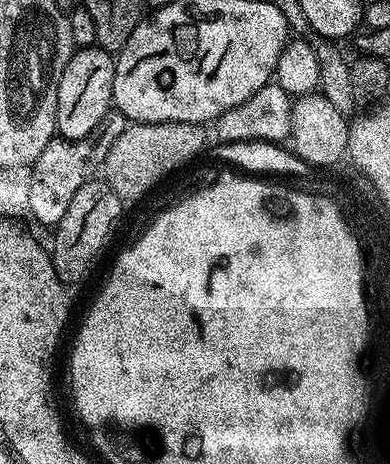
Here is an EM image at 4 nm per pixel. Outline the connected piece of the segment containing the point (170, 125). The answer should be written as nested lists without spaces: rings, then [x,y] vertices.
[[[136,122],[129,124],[113,142],[102,173],[113,192],[125,204],[139,202],[162,178],[191,162],[203,150],[207,134],[197,122]]]

